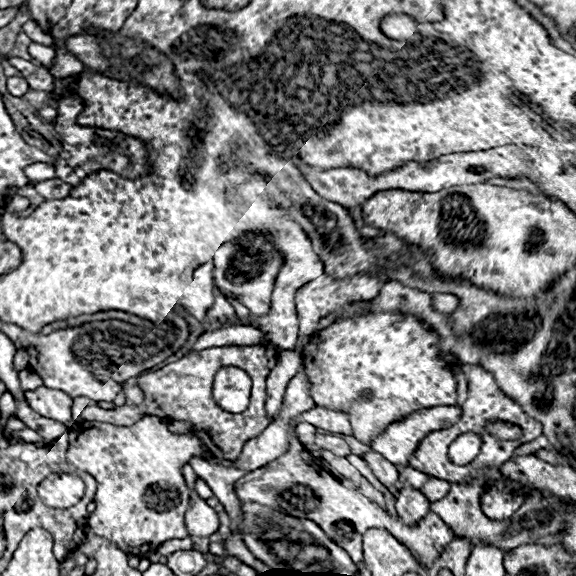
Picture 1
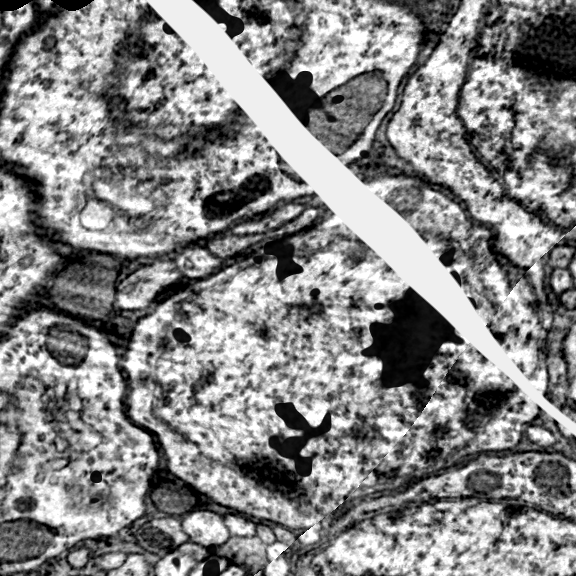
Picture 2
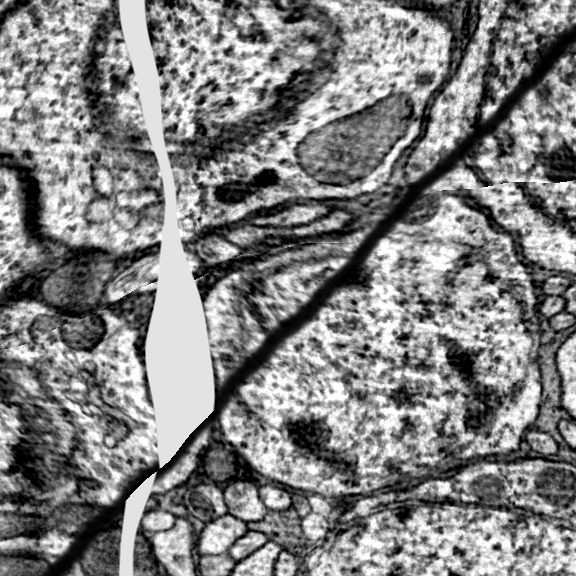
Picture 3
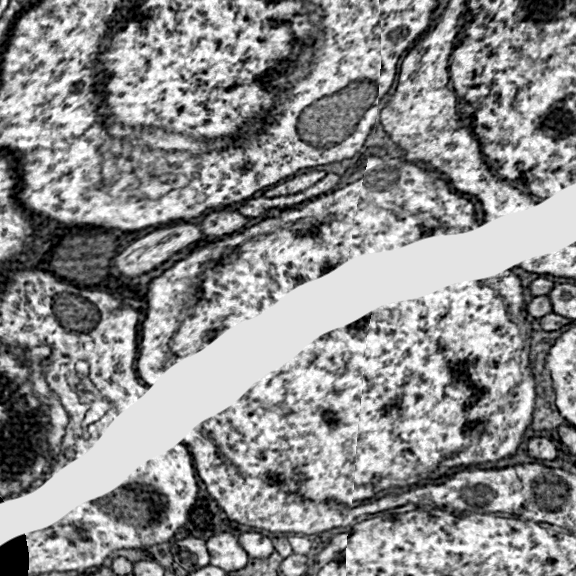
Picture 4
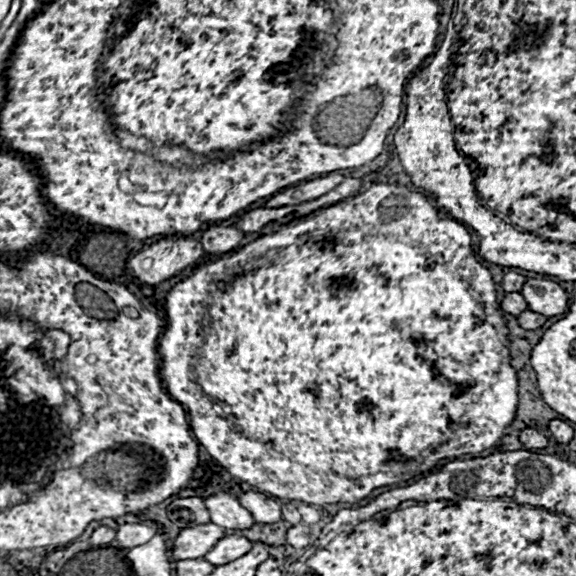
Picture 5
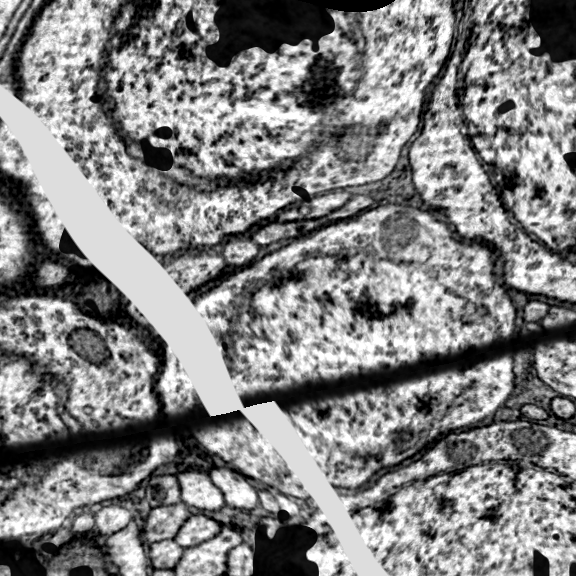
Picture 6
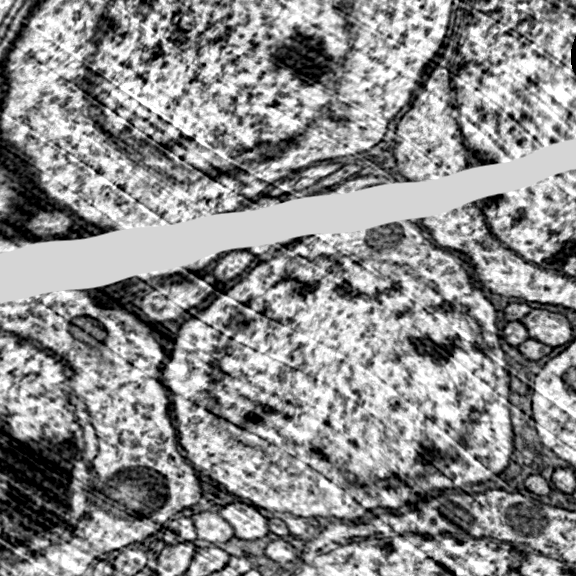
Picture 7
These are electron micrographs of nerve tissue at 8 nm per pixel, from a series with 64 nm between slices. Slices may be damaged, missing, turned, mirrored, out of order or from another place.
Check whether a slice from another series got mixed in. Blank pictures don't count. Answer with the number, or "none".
1

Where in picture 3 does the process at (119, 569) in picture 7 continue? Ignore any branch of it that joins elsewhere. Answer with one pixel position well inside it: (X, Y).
(158, 520)

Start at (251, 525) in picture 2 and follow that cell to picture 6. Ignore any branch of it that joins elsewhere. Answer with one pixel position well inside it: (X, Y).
(238, 492)

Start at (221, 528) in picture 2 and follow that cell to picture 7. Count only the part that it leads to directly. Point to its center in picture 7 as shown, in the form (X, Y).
(211, 528)

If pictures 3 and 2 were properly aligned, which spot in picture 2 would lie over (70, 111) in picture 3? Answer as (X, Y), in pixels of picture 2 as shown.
(74, 128)

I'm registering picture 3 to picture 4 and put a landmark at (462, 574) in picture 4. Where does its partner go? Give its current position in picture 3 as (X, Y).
(469, 567)

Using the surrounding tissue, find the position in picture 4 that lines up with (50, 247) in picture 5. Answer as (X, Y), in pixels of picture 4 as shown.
(17, 257)

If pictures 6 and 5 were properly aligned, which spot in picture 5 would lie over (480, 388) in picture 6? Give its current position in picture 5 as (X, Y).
(476, 412)

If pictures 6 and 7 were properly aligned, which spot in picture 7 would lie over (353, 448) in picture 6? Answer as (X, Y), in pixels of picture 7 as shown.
(351, 484)

